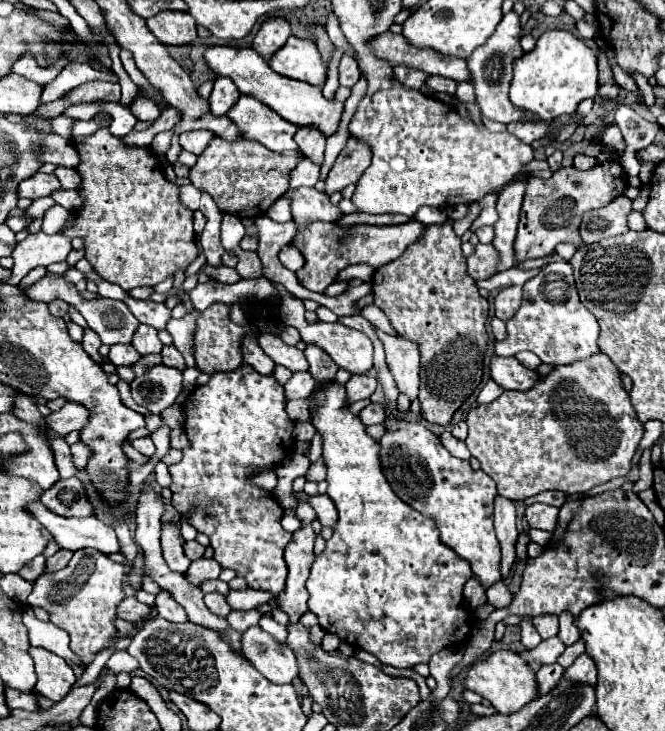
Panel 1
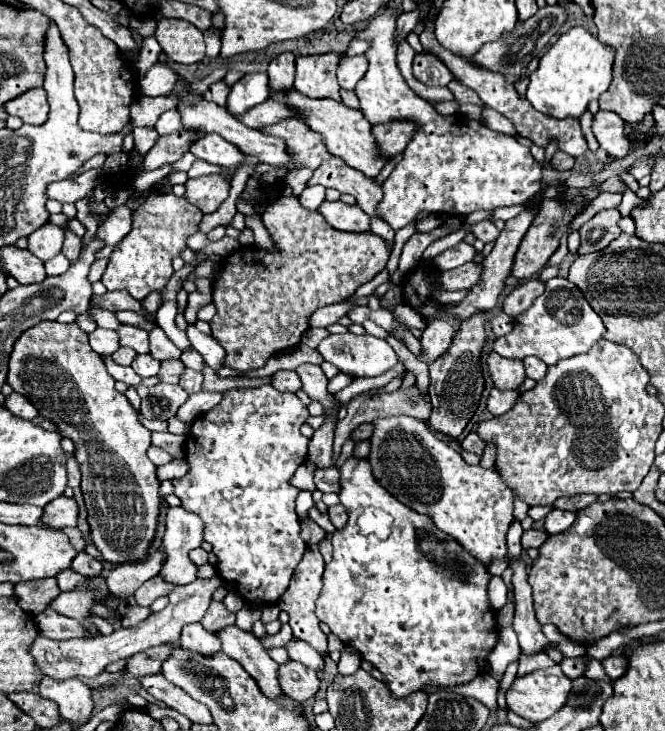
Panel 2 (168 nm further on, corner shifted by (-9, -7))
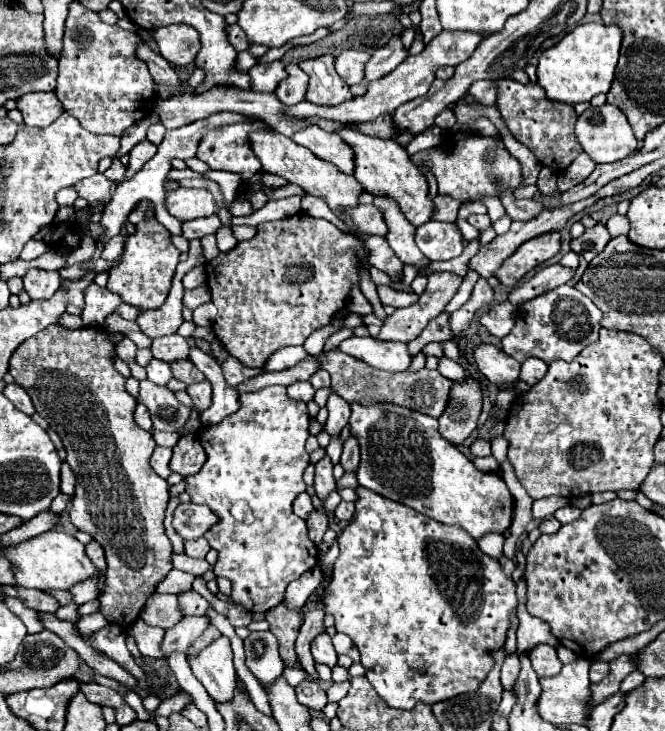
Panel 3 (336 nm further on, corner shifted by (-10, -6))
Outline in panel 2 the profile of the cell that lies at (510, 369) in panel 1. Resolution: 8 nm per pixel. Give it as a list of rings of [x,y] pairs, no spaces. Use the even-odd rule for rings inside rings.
[[[491,353],[487,363],[497,389],[519,389],[527,377],[525,367],[519,359],[507,359],[497,353]]]

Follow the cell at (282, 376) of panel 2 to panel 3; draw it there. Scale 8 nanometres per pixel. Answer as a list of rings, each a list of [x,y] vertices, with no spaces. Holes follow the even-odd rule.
[[[294,382],[288,386],[288,396],[294,400],[310,402],[314,398],[314,388],[310,382]]]

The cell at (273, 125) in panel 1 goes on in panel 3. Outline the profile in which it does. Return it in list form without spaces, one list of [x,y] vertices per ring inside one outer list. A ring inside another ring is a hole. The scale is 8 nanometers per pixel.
[[[310,126],[310,128],[296,132],[292,140],[298,142],[300,146],[306,146],[310,152],[314,152],[314,156],[326,162],[332,162],[344,174],[354,174],[352,146],[346,146],[346,142],[338,134],[326,132],[318,126]]]

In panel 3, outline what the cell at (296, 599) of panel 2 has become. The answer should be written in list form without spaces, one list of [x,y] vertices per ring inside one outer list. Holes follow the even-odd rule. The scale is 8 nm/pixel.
[[[320,634],[314,638],[312,642],[312,656],[314,656],[314,662],[316,664],[324,664],[328,668],[334,668],[336,662],[338,662],[338,654],[332,646],[332,640],[328,634]]]

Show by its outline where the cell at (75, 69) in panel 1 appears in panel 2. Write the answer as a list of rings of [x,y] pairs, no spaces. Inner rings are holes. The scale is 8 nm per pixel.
[[[169,109],[163,113],[162,118],[155,123],[155,129],[159,135],[171,135],[175,131],[181,129],[181,119],[179,119],[179,111],[177,109]]]

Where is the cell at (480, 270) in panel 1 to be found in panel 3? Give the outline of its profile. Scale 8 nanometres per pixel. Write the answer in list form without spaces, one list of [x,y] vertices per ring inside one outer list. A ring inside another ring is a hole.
[[[434,272],[428,276],[428,286],[424,294],[408,308],[398,308],[392,316],[386,318],[378,340],[398,340],[398,342],[410,342],[414,340],[426,324],[436,318],[446,304],[452,300],[452,296],[458,292],[458,286],[462,284],[462,278],[450,272]]]

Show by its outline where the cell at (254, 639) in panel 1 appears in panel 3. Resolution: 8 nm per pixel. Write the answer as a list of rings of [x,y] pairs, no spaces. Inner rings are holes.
[[[304,680],[304,682],[296,688],[296,696],[298,696],[298,702],[304,704],[306,708],[310,708],[310,710],[322,712],[322,708],[328,704],[326,692],[324,692],[324,690],[320,688],[320,684],[314,682],[314,680]]]

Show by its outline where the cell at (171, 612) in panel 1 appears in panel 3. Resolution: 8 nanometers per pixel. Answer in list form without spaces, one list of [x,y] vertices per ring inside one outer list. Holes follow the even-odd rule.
[[[226,636],[214,640],[198,656],[188,658],[194,676],[204,684],[208,696],[216,702],[230,702],[236,690],[236,670],[232,664],[232,648]]]

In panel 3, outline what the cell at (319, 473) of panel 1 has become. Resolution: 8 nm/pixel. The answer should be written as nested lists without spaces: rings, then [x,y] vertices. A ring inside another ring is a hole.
[[[340,350],[326,352],[320,358],[322,358],[322,368],[326,368],[332,376],[332,390],[348,402],[364,402],[364,404],[368,404],[372,400],[392,402],[392,404],[400,404],[400,406],[418,410],[432,418],[440,418],[440,414],[448,406],[448,390],[452,388],[452,382],[448,378],[444,378],[438,370],[422,368],[418,372],[412,372],[412,370],[384,372],[384,370],[376,370],[372,366],[364,366],[364,362],[344,354]]]

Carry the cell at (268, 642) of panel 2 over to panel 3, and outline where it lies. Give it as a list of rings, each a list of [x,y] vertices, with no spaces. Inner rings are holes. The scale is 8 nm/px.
[[[252,632],[244,640],[244,650],[248,670],[264,688],[272,686],[272,682],[282,676],[284,664],[278,654],[278,640],[272,632]]]

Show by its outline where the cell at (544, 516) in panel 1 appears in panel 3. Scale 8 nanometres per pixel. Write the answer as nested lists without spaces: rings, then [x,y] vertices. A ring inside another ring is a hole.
[[[564,506],[564,508],[556,510],[556,514],[554,514],[554,516],[556,516],[562,524],[570,524],[572,520],[580,518],[580,514],[582,514],[582,510],[580,510],[580,508],[576,508],[576,506]]]

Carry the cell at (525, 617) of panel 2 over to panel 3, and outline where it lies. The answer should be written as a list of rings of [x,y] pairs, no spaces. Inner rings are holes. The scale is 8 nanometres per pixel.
[[[538,644],[530,650],[530,660],[540,678],[552,678],[554,674],[560,674],[562,662],[556,656],[556,648],[548,644]]]

